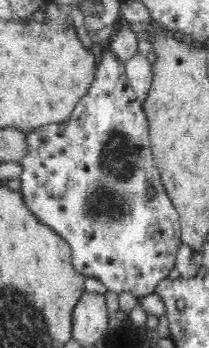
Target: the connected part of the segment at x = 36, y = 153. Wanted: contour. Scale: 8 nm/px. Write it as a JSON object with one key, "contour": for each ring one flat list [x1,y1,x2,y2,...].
{"contour":[[109,43,107,47,98,47,96,55,97,67,95,69,94,80,87,93,74,107,72,114,64,122,38,127,27,135,27,153,20,159,21,165,23,165,23,173,21,173,21,185,23,187,21,187,21,193,24,197,24,203,34,213,36,219,42,221,43,224,47,224,52,231,58,233,71,246,72,265,78,273,81,273,85,277,94,277,108,291,113,291,118,295,127,292,139,299,153,294,159,283,167,279,169,272,174,269,176,254,181,245,180,217,163,187,159,170,155,166,150,144,148,119,144,115,141,104,137,101,137,94,128,84,124,63,113,54]]}

